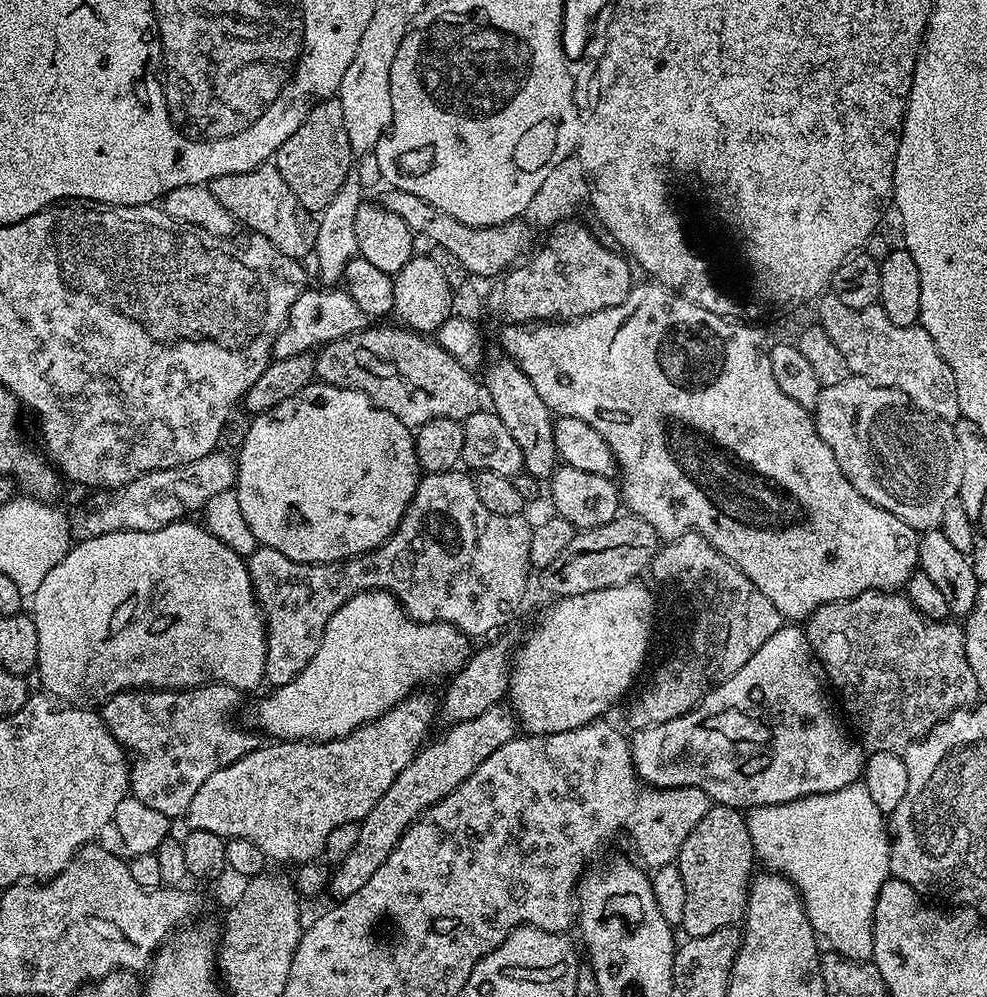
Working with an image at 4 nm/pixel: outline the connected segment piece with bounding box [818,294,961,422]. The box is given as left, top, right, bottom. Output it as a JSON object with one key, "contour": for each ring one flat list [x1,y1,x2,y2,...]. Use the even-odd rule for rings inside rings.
{"contour":[[824,294,819,297,819,304,818,323,826,330,826,334,830,334,842,358,846,358,851,375,866,378,878,388,893,388,906,394,913,408,929,417,945,422,961,419,954,374,946,366,942,354,938,354,934,340,924,328,894,326,894,322,886,318,886,310,882,310,879,303,855,308,838,302,834,295]]}

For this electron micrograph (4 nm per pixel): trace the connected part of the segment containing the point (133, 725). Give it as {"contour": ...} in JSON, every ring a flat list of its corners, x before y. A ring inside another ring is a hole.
{"contour":[[223,683,183,690,115,692,103,701,100,719,120,747,130,753,131,795,158,814,184,816,194,794,214,770,238,762,258,746,255,731,247,732,232,721,240,699,239,688]]}

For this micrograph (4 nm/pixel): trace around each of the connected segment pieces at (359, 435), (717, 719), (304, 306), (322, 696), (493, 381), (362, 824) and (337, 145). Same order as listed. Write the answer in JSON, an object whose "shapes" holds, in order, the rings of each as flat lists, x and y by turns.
{"shapes":[[[323,382,307,384,302,390,298,390,298,394,286,398,284,402,278,402,270,410,255,413,251,420,252,425,245,430,244,441,240,444,240,456,235,457,234,491,238,504,241,506,242,515,246,518,250,530,253,531,257,545,278,550,278,554,286,554,286,558,299,564,333,564,339,560,349,560,351,556,360,556,364,552,374,550,392,537,394,530,402,522,408,503,414,498,422,475,420,463,416,461,414,432,409,425,394,418,394,414,379,408,370,397,356,388,339,388]],[[782,626,777,632,770,634,770,638,766,638,766,642,762,642,762,646,758,646,758,650,752,655,750,662,746,662,746,666,742,666,742,670,738,670,738,674,734,674,725,684,718,685,717,688,704,695,704,699,697,708,670,722,649,724,633,731,636,733,631,733,632,762,636,768,636,775,645,785,654,788,701,788,712,804,725,804,741,810,751,810,771,804,785,804,807,796,821,796,827,792,842,790,846,786,857,783,863,777,866,753,846,731,838,712,838,717,836,717,836,712,832,709,831,702,828,701,828,692,830,696,824,668,812,652,807,631,800,626]],[[330,286,320,291,324,292,305,290,300,293,294,306,290,306,290,314,281,326,276,341,272,343,272,360,285,360,303,352,312,352,313,349,319,350,326,344,341,340,344,336,353,336,354,333,369,327,370,317,362,314,354,298,350,298,350,294,343,287]],[[359,592,354,594,354,598,346,601,338,611,330,618,330,622,326,622,326,630,322,634,322,642,318,646,318,650,314,654,314,658,310,658,310,662,294,677,290,682,286,682,281,688,272,688,269,696,261,702,256,708,256,724,255,727,268,735,268,738,275,738,280,742,319,742,322,740,337,740,346,734,350,734,363,727,364,724,371,723,372,720,378,719,386,714,396,704,401,704,407,696,412,695,421,686,428,686,431,680,436,680,439,676,443,678,451,677,460,671,466,663,466,657,469,655,470,647,469,637,460,632,453,624,418,624,415,620,408,617,400,601,392,595,391,592]],[[511,358,496,360,488,368,488,392,492,395,491,407,502,418,506,430,518,442,518,450,522,450,524,472,544,482,551,477,558,463,554,446,554,414,542,402,538,390,534,390,534,382,526,378,526,374]],[[497,706,486,714,478,714,478,718,451,725,445,736,440,737,434,744,425,743,417,752,410,766,406,766,406,770,398,774,390,790,386,790,386,794,378,798,372,813,359,821,357,846,348,857,335,865,334,875,330,880,330,892,333,892,336,898,345,900,350,898,350,894,362,890,362,886,366,886,366,882,374,878,374,870,378,870,378,866,382,866,382,862,390,858,404,832,426,809,446,798,446,794,450,794,458,786,462,786,462,782,466,782,466,778,470,778,470,774,474,774,474,770,478,770,478,766,482,766,482,762,486,762,486,758,490,758,494,750,516,739,517,729,509,713,504,713,502,709,503,707]],[[329,98,321,100,308,111,302,126,298,126,298,130,294,130,294,134,290,134,286,142,282,142,274,163,282,178,286,178,286,186,294,190,294,198,302,202,306,211,319,214,330,206,330,202,341,189,342,182,353,171,352,159,354,153,346,134,346,118,342,114,342,106,339,99]]]}

